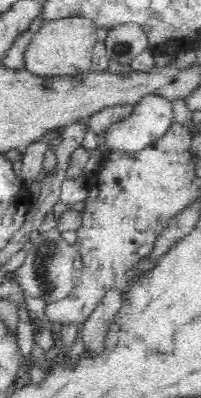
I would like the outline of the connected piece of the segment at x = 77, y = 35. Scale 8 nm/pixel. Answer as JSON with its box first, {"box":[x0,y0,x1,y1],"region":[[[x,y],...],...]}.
{"box":[24,16,98,77],"region":[[[72,16],[43,22],[40,29],[32,33],[31,42],[25,51],[24,68],[44,77],[76,75],[91,70],[91,51],[98,42],[95,29],[92,19],[85,17]]]}

